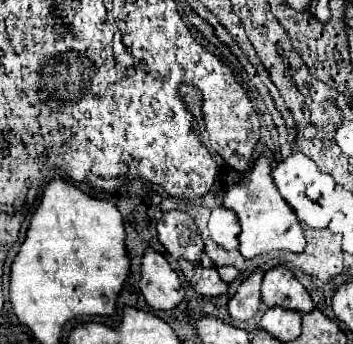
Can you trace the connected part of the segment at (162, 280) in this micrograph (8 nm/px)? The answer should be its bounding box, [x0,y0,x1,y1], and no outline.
[139,247,185,309]

